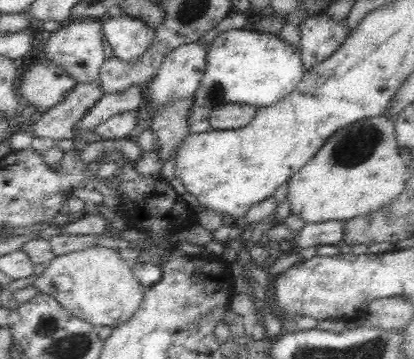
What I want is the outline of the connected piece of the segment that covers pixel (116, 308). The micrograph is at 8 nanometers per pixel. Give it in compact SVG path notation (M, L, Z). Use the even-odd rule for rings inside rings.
M102 245L55 256L32 286L56 299L70 314L96 327L120 326L132 318L144 298L144 286L133 275L133 264L123 259L118 251ZM58 276L70 276L72 288L67 292L58 290L58 286L54 286Z

